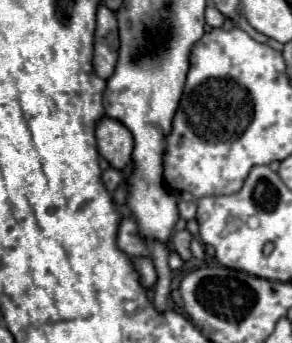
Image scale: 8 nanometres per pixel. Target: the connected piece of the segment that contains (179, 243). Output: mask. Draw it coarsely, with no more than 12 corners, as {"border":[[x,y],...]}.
{"border":[[174,232],[172,246],[182,260],[190,260],[190,232]]}

